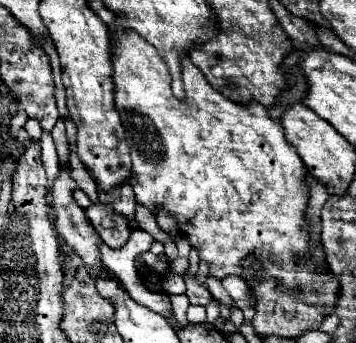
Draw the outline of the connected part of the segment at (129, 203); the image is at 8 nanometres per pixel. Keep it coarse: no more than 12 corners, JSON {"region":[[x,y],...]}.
{"region":[[129,183],[99,191],[99,201],[111,205],[113,213],[135,221],[135,195]]}

